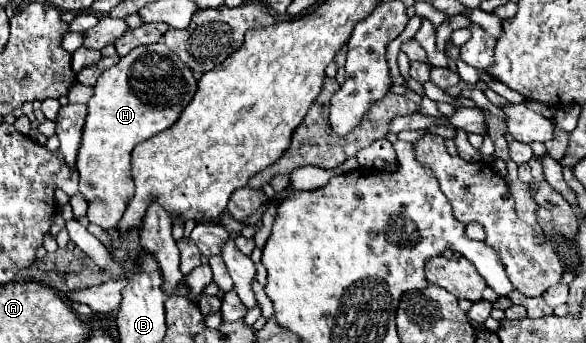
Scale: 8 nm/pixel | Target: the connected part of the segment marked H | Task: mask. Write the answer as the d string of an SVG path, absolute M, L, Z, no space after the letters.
M165 43L135 47L121 57L117 65L103 71L93 87L93 97L87 103L87 119L77 151L79 191L85 195L89 209L87 219L103 229L115 229L129 195L133 181L129 175L131 151L141 141L169 129L193 99L197 81L189 67L171 53Z

